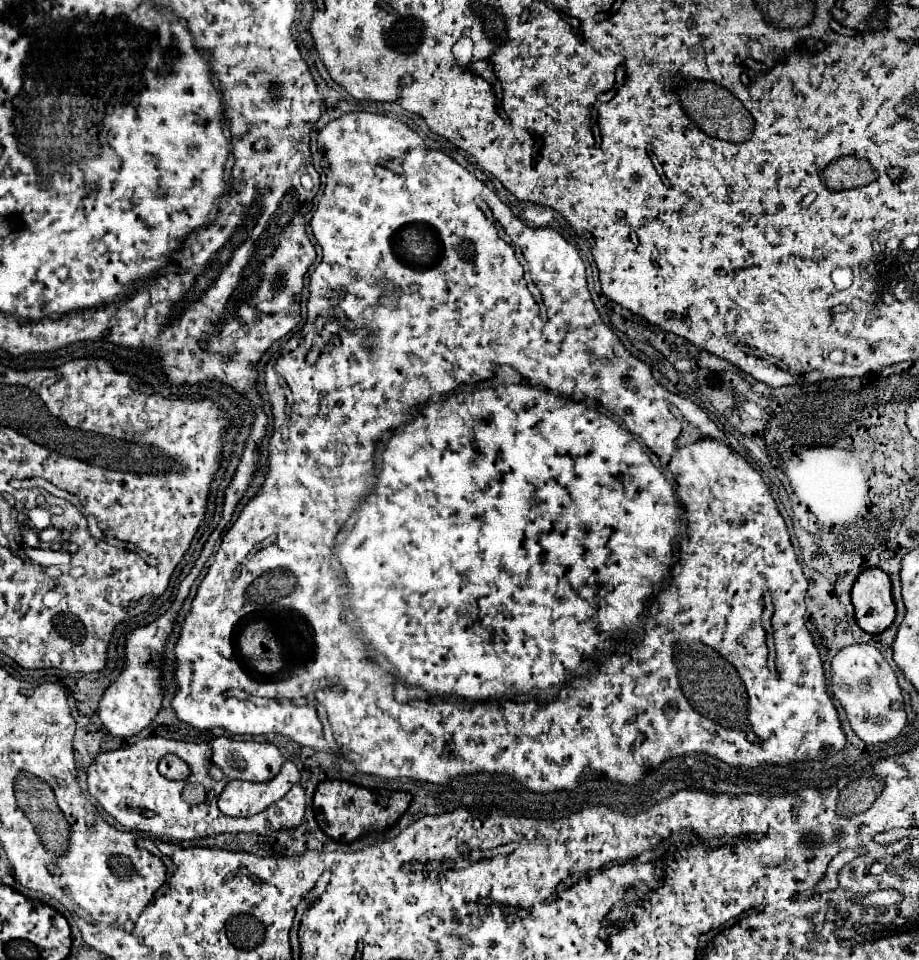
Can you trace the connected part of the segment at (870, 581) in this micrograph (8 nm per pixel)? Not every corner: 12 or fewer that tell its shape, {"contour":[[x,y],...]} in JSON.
{"contour":[[866,569],[852,587],[856,623],[886,631],[896,607],[890,577]]}

